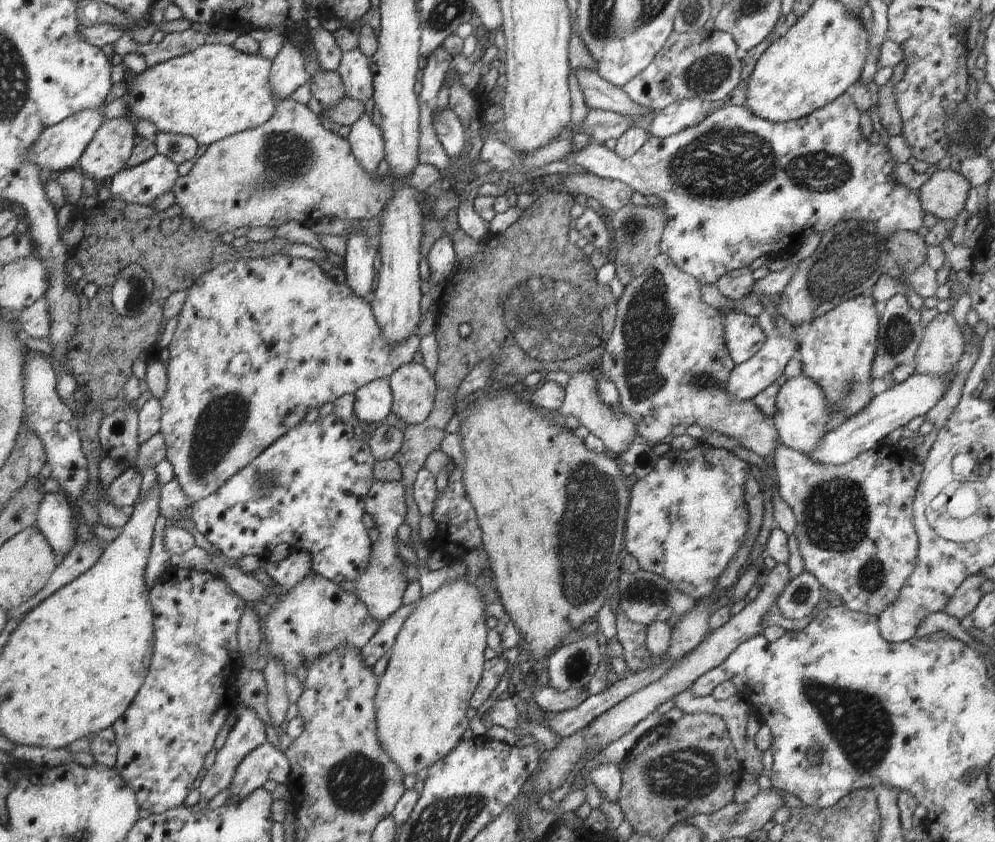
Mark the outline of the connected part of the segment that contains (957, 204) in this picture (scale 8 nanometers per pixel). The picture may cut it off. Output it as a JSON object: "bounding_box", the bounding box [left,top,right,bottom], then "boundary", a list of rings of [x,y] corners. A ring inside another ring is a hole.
{"bounding_box":[917,170,971,220],"boundary":[[[937,170],[917,189],[920,206],[938,219],[954,220],[964,210],[971,187],[959,172]]]}

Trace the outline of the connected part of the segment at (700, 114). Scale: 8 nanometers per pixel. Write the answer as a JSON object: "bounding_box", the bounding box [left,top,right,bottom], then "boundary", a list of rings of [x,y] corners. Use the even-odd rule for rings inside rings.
{"bounding_box":[650,98,708,138],"boundary":[[[700,98],[678,100],[657,111],[650,124],[650,135],[666,138],[686,128],[696,126],[708,114],[708,106],[704,106]]]}

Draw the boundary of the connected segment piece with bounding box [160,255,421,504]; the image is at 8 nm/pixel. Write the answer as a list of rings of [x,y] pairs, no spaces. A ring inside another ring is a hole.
[[[272,255],[250,259],[241,256],[230,262],[222,262],[220,266],[212,268],[210,272],[202,274],[194,284],[188,288],[188,296],[184,302],[184,308],[178,314],[178,324],[173,338],[169,343],[169,364],[166,369],[166,394],[160,398],[162,404],[162,418],[160,418],[160,434],[166,442],[166,458],[174,468],[174,480],[180,484],[182,492],[186,495],[188,502],[200,502],[207,496],[214,494],[218,488],[224,486],[229,478],[248,466],[265,448],[276,442],[280,436],[292,430],[300,424],[310,410],[320,408],[327,402],[334,402],[344,394],[352,394],[370,384],[372,380],[386,378],[400,366],[414,360],[416,352],[419,351],[420,338],[418,335],[410,336],[404,342],[388,344],[382,336],[380,325],[376,322],[370,303],[358,298],[346,283],[336,283],[330,276],[325,275],[320,265],[313,260],[298,259],[286,255]]]

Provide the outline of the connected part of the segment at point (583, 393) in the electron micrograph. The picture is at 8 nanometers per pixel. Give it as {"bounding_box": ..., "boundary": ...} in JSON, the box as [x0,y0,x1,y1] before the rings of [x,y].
{"bounding_box":[556,370,638,457],"boundary":[[[581,370],[569,375],[570,380],[565,386],[564,402],[556,413],[565,417],[575,416],[582,426],[586,426],[590,433],[602,440],[611,455],[617,457],[620,452],[624,452],[632,442],[638,439],[638,432],[636,432],[636,426],[634,426],[632,418],[622,410],[620,404],[614,410],[614,408],[610,408],[602,402],[602,399],[598,396],[598,375],[596,372]]]}

